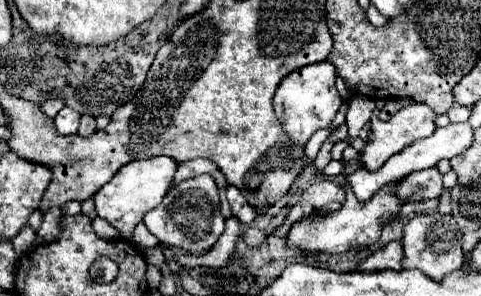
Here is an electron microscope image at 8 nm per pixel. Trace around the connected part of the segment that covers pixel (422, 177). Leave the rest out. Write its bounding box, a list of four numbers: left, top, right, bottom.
[397,167,443,203]

